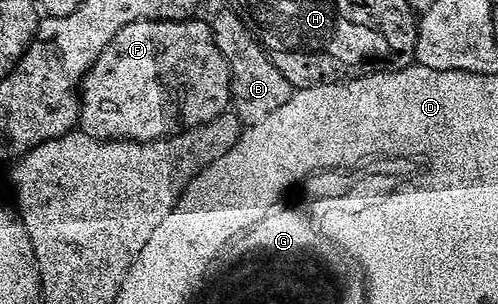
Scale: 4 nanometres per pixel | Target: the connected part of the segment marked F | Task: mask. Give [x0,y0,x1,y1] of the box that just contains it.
[79,20,231,141]

